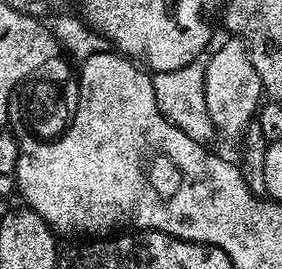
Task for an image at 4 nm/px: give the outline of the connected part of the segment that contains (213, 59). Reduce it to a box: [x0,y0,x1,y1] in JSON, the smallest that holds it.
[204,37,262,140]

